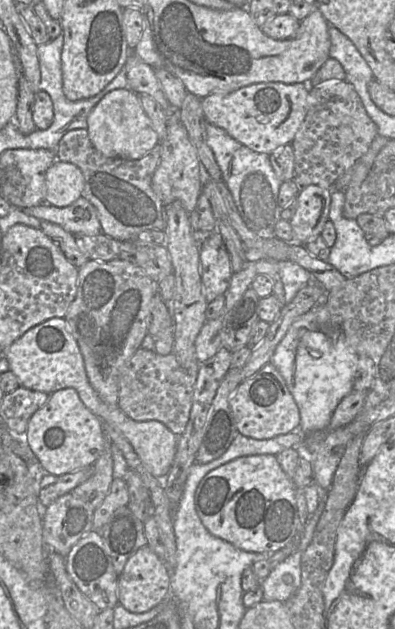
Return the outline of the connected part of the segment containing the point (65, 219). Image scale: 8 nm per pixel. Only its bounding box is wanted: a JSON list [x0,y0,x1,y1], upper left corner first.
[20,197,102,236]

